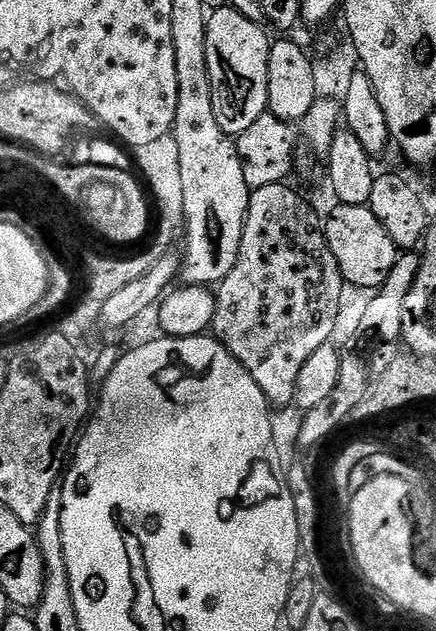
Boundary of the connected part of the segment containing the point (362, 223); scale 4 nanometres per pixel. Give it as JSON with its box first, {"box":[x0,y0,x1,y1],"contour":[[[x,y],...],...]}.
{"box":[323,204,398,290],"contour":[[[337,204],[335,208],[336,210],[326,217],[323,227],[330,251],[334,251],[334,259],[338,259],[340,274],[349,285],[378,290],[386,283],[387,276],[394,270],[398,258],[394,239],[386,235],[386,227],[378,223],[378,215],[374,215],[374,211],[367,205]]]}

